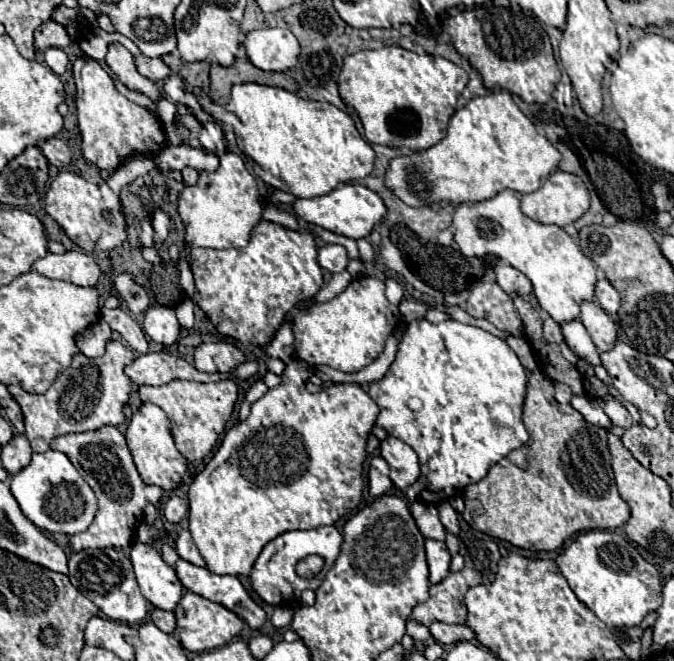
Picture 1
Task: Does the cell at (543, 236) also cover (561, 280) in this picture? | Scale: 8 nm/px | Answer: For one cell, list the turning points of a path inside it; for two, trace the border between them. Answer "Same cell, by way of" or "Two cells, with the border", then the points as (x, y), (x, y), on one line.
Same cell, by way of (539, 246)

